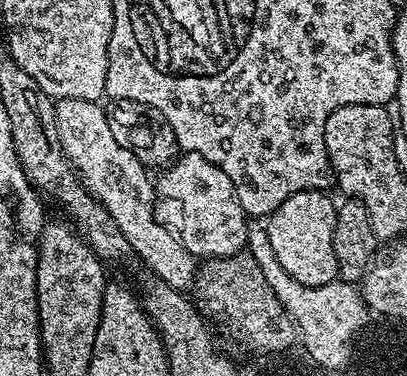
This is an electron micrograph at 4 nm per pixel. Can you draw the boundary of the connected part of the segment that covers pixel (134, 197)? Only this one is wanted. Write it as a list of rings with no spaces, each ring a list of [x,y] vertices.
[[[60,100],[55,103],[54,110],[56,112],[56,134],[60,134],[60,146],[64,150],[64,154],[70,159],[70,165],[82,179],[82,185],[102,203],[104,210],[108,210],[108,214],[112,214],[112,222],[116,222],[120,234],[124,234],[124,238],[128,238],[131,253],[135,257],[139,256],[150,267],[147,269],[164,282],[168,282],[168,286],[179,290],[189,289],[193,285],[196,275],[196,258],[189,250],[183,248],[178,237],[169,228],[155,220],[155,181],[146,165],[138,161],[136,154],[132,154],[132,150],[128,150],[116,142],[116,138],[112,135],[112,126],[108,126],[106,108],[101,103],[92,100]]]

